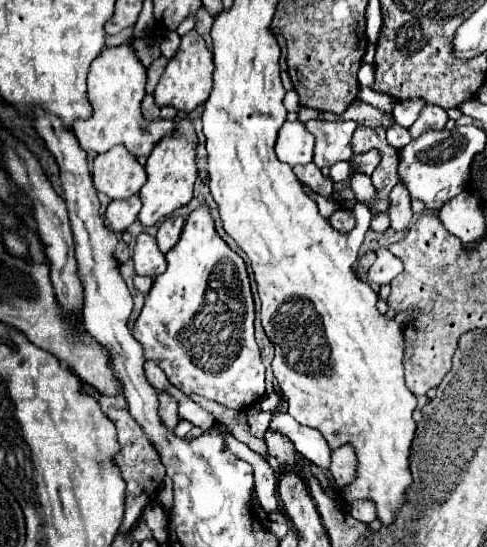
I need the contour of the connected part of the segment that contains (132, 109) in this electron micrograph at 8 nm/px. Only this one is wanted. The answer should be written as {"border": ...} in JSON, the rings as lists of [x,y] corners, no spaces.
{"border":[[[132,41],[120,47],[106,47],[88,71],[88,101],[92,105],[92,117],[72,123],[72,131],[84,151],[104,153],[114,145],[124,145],[132,155],[150,155],[156,143],[164,135],[172,135],[176,125],[172,121],[146,121],[140,113],[146,85],[146,69],[132,51]]]}

